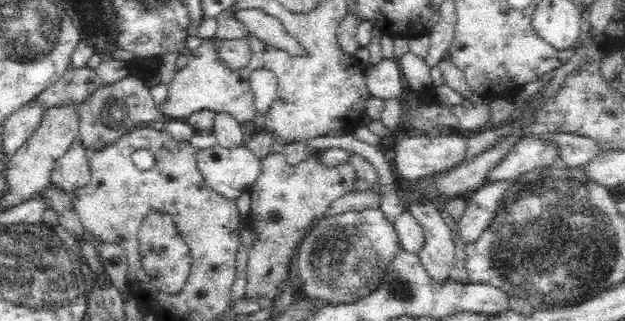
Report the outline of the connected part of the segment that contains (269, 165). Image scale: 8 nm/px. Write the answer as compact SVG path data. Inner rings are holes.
M272 153L261 160L260 174L248 191L250 214L245 219L245 226L253 235L253 246L248 253L246 264L247 282L244 298L256 301L256 298L260 298L260 296L268 296L270 300L273 299L273 302L277 299L277 296L283 291L283 284L295 280L294 264L301 240L307 235L316 220L320 220L327 212L334 200L355 190L356 182L360 181L352 164L322 165L320 156L316 156L314 153L311 153L307 160L296 164L295 167L287 164L282 153Z

